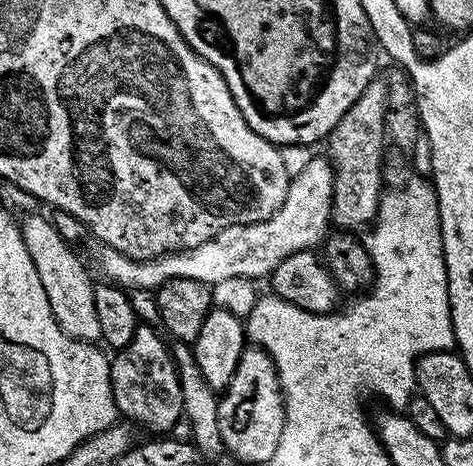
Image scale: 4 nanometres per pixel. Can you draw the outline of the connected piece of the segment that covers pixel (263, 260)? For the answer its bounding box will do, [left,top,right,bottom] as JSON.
[99,154,333,291]

